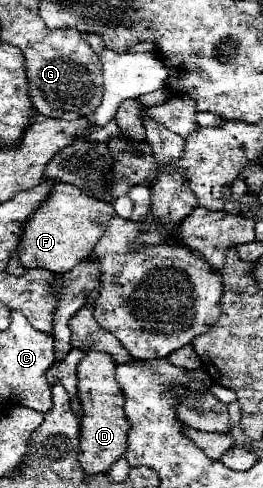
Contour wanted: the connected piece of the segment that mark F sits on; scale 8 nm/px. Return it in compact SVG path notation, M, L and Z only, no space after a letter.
M56 181L50 189L50 195L42 201L42 205L28 217L24 223L18 259L26 269L42 267L52 273L72 271L80 259L88 257L108 227L108 219L114 215L114 209L108 201L86 195L82 189L70 183Z

